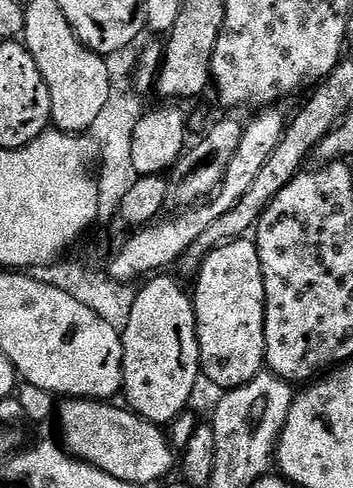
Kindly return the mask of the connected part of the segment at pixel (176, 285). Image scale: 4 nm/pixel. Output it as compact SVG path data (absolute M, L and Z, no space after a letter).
M160 273L155 277L149 278L136 292L136 300L133 305L133 313L130 315L130 325L128 325L122 334L124 340L124 386L122 388L123 398L128 398L127 406L135 411L140 418L145 419L147 423L157 425L167 425L173 423L179 415L189 410L192 394L196 391L196 382L201 382L202 372L200 370L200 346L198 345L198 333L196 332L196 305L191 294L184 292L184 287L176 279L171 279L168 273Z

